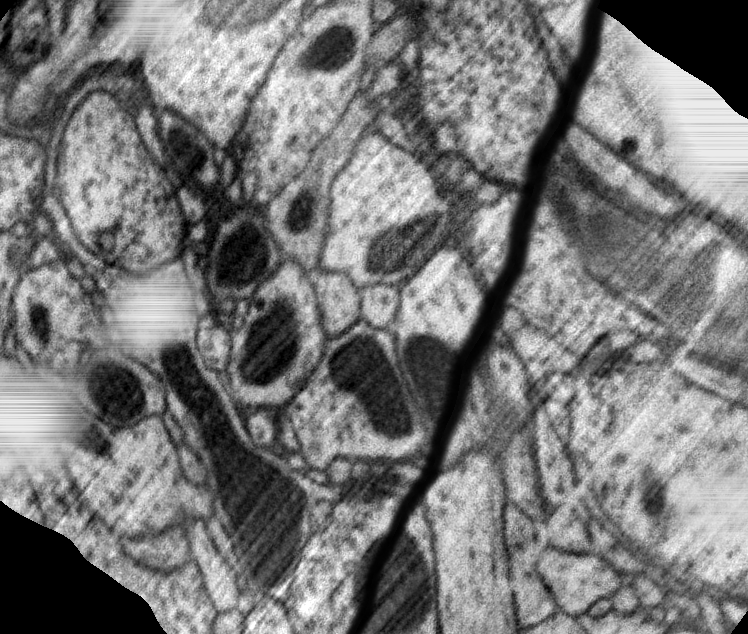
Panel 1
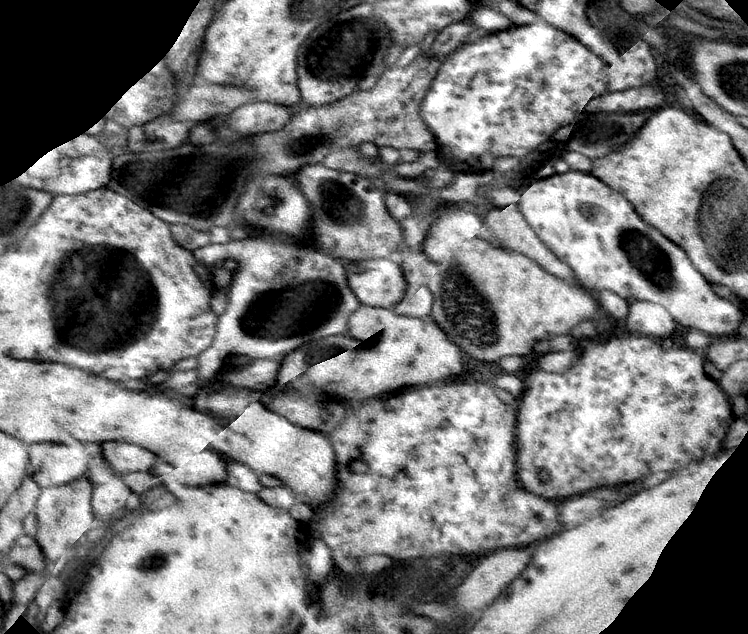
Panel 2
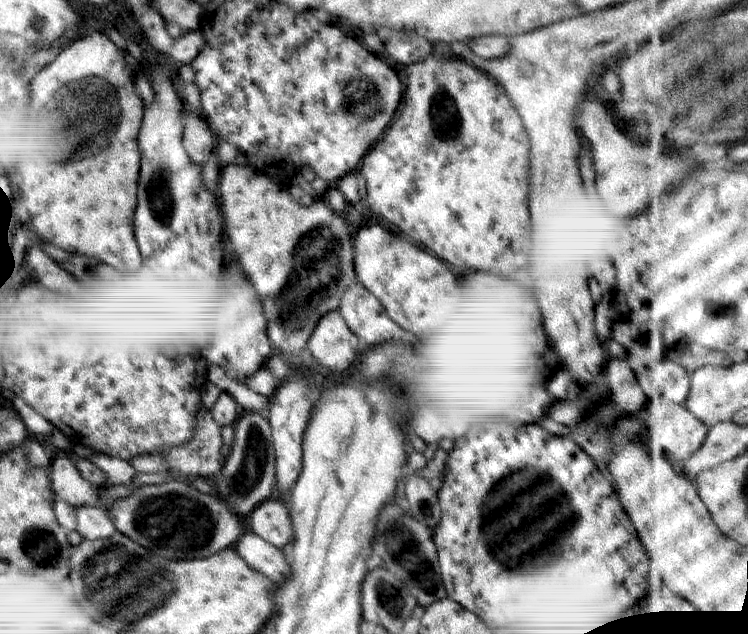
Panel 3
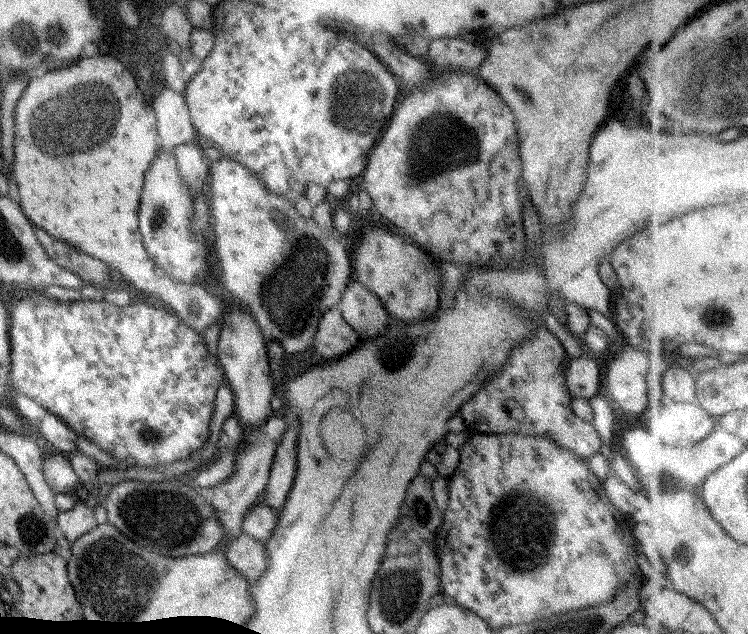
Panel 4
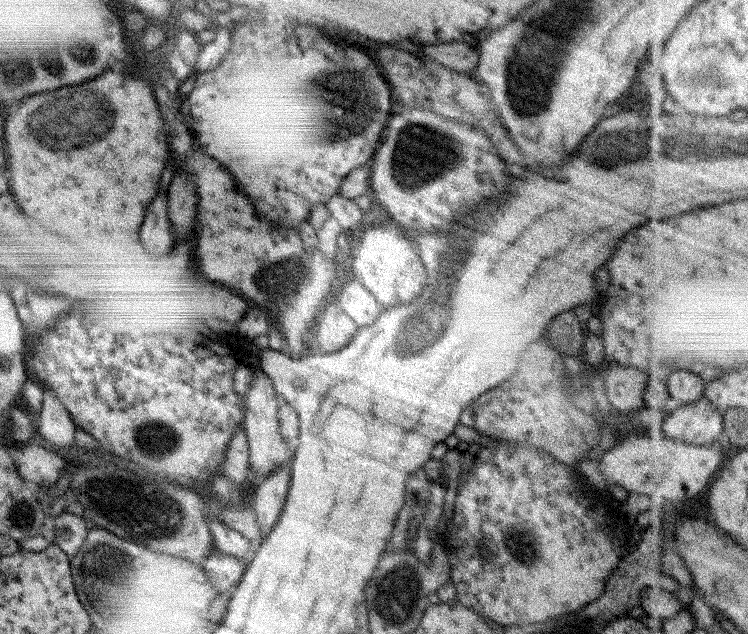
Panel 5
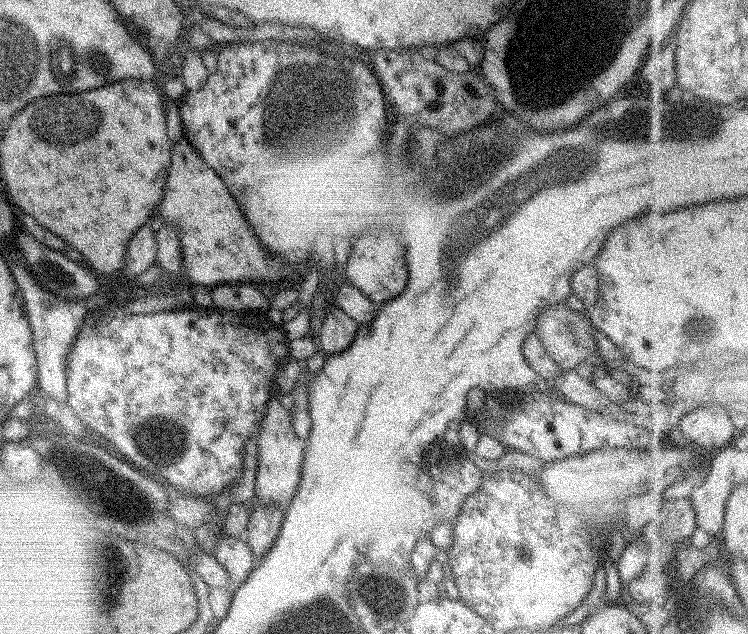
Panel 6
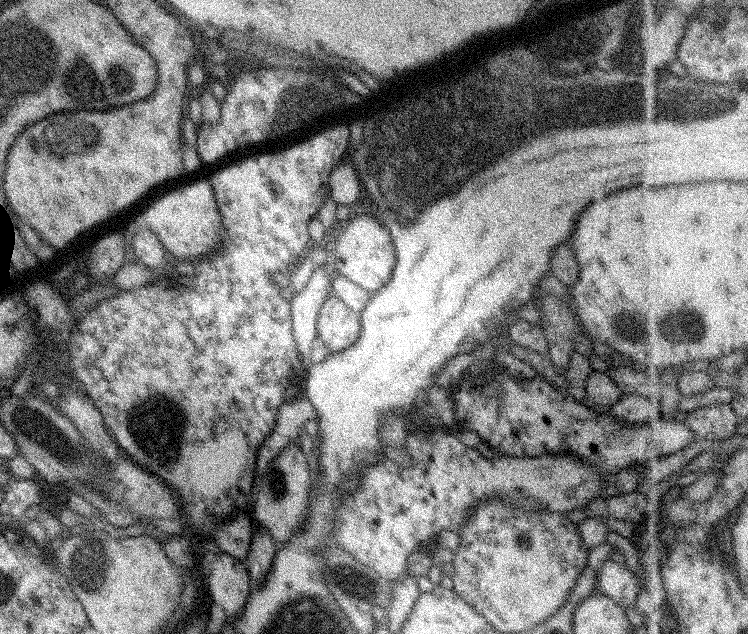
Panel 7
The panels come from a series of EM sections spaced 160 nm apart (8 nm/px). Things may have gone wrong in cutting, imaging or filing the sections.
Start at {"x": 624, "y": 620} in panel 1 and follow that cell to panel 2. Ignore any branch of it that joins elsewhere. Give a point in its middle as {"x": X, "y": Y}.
{"x": 5, "y": 529}

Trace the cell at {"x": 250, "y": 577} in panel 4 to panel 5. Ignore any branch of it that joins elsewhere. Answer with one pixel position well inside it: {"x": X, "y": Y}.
{"x": 226, "y": 572}

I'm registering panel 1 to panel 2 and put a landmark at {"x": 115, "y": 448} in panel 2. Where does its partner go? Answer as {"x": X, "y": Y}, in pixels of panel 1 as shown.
{"x": 511, "y": 537}

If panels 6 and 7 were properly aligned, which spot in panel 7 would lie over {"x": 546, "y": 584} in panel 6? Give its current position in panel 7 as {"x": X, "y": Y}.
{"x": 543, "y": 579}

